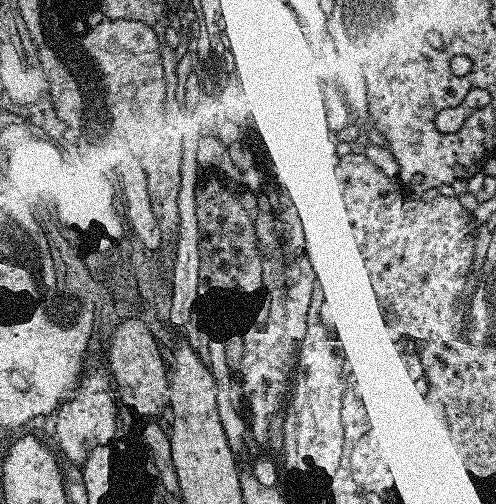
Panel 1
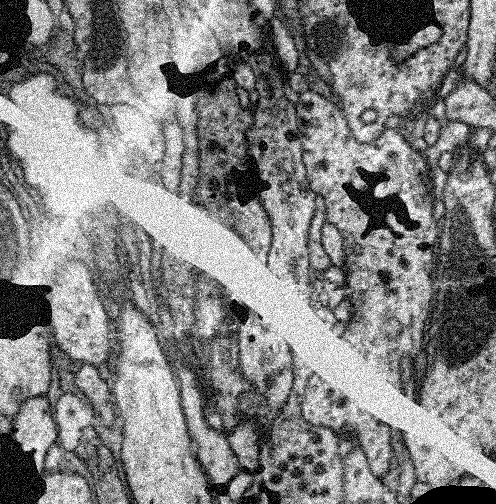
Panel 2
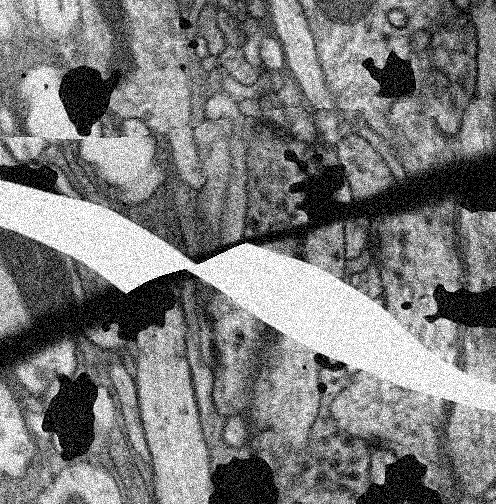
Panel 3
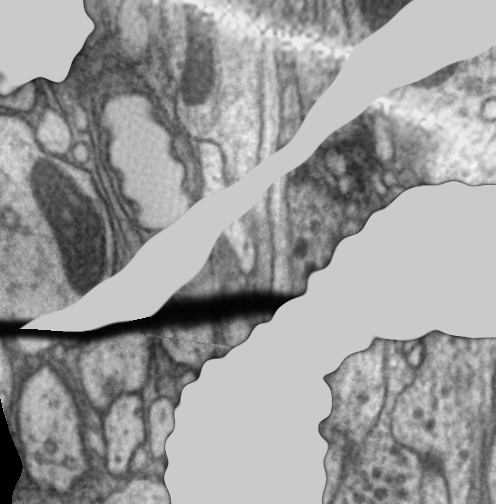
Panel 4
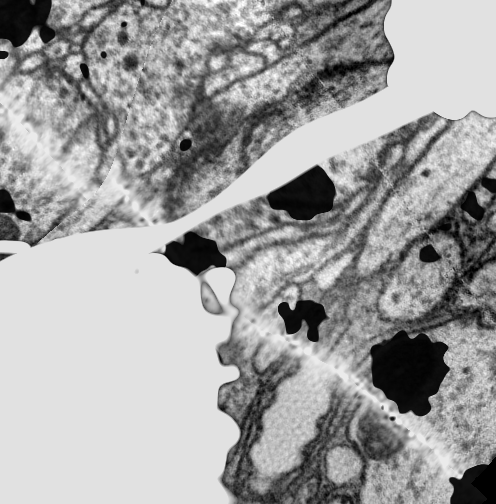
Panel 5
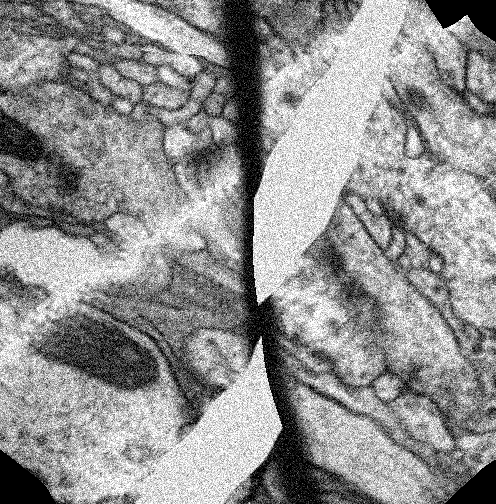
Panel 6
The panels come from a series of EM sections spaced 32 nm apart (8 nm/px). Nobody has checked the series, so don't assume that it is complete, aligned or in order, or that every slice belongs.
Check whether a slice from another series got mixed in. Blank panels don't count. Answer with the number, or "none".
none

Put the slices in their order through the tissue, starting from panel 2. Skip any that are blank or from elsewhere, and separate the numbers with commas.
2, 4, 1, 3, 6, 5

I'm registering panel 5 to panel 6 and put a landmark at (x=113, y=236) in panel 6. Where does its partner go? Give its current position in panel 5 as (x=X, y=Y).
(x=274, y=365)

